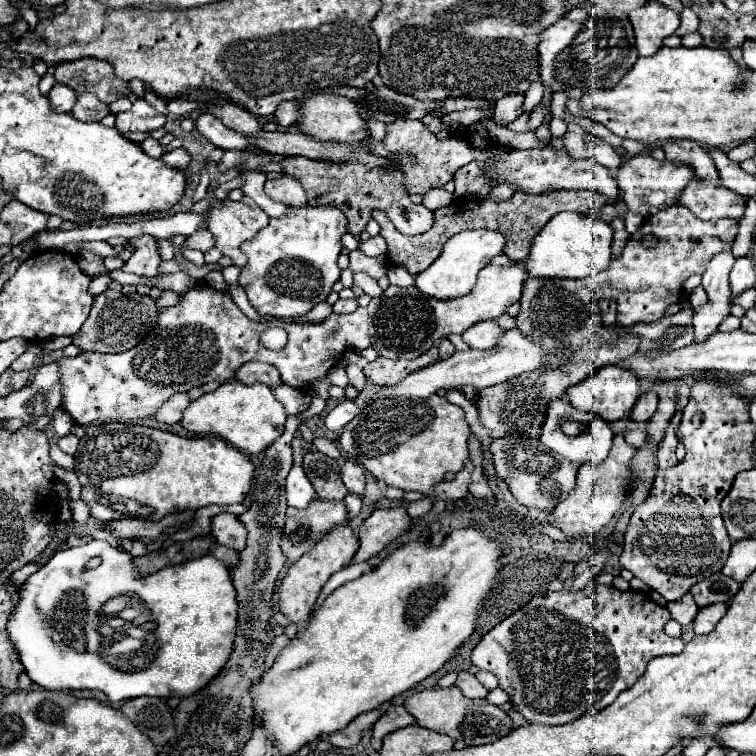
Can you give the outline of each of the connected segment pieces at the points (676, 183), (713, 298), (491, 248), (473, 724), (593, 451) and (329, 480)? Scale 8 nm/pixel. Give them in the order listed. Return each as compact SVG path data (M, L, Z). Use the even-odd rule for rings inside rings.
M647 153L633 155L615 169L615 181L617 181L619 189L625 193L625 205L629 207L629 211L641 213L643 217L651 215L651 213L643 213L643 203L649 203L655 209L673 205L673 203L677 203L679 191L683 191L691 179L693 179L693 171L687 165L677 165L677 163L669 163L669 161L661 163Z
M731 251L715 253L707 263L707 269L703 273L703 289L707 291L709 305L695 309L693 315L693 329L697 343L705 341L705 337L715 333L719 323L729 315L729 303L731 303L729 271L733 263L735 257Z
M491 229L461 231L445 243L443 253L421 275L415 275L415 287L433 299L449 301L449 299L465 297L475 287L475 277L479 269L483 269L491 261L491 257L501 255L503 245L505 245L505 237L497 231L491 231Z
M431 687L413 693L411 697L405 699L405 709L415 717L417 725L427 727L431 731L441 731L449 735L453 741L461 739L467 745L483 745L487 741L501 739L513 729L509 715L501 707L487 703L487 699L469 699L457 687L449 687L449 689Z
M567 397L553 399L547 405L545 421L543 421L543 427L541 427L541 443L545 447L549 447L553 453L563 455L565 459L569 459L573 463L585 463L585 461L601 463L601 461L607 459L607 455L611 451L611 441L613 441L613 431L611 431L609 423L603 421L599 415L593 415L593 413L585 413L585 411L575 409L567 401ZM563 423L577 423L577 433L575 435L567 435L563 431Z
M319 451L307 453L303 459L303 469L313 483L317 497L323 501L341 501L347 495L347 489L341 481L339 463Z

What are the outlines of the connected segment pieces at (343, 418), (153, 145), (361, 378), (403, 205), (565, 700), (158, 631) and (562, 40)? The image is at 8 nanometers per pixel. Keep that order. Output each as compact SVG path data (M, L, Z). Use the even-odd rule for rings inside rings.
M345 399L345 401L341 401L333 411L329 411L329 415L325 417L325 427L327 427L329 431L339 433L357 413L359 413L359 407L357 407L353 401Z
M149 137L149 139L141 141L141 143L139 143L139 147L141 147L141 151L143 151L143 153L147 153L147 155L149 155L149 157L153 157L153 159L159 159L159 157L163 155L163 151L165 151L165 147L163 147L157 139L153 139L153 137Z
M349 365L347 367L347 375L349 375L349 383L355 385L359 389L359 393L365 389L365 375L357 365Z
M287 157L283 159L283 173L301 179L305 185L309 205L313 207L337 207L347 217L347 229L353 235L359 235L367 221L371 219L373 209L383 209L393 225L405 235L419 235L431 229L433 213L425 205L417 205L409 199L405 191L405 177L399 165L391 161L315 161L307 157Z
M591 581L581 591L549 591L535 597L511 617L495 625L477 647L471 651L471 663L483 671L493 671L499 687L509 695L511 707L517 709L529 723L561 725L577 719L583 713L595 713L611 705L623 689L629 689L645 665L659 655L677 655L683 651L683 639L673 639L665 633L669 611L651 601L641 591L617 591L613 585Z
M95 539L79 547L57 551L47 565L43 565L21 585L19 603L11 613L13 615L7 623L7 635L33 683L53 691L103 691L113 703L143 695L187 697L197 693L197 689L201 689L205 681L213 679L213 675L217 675L217 669L221 669L229 659L233 629L237 625L237 601L229 571L213 555L203 555L183 565L171 565L145 577L137 577L137 565L133 563L131 553L111 547L107 541ZM91 557L101 557L103 563L95 569L85 569ZM119 595L129 597L131 607L139 611L139 617L129 623L125 621L123 629L135 627L147 633L143 639L139 639L141 647L129 653L113 651L113 645L109 641L109 615L101 611L101 607L109 599Z
M627 15L615 19L591 17L583 23L563 17L557 25L541 33L539 57L541 81L553 91L565 93L569 99L581 99L593 89L611 89L639 59L633 27Z

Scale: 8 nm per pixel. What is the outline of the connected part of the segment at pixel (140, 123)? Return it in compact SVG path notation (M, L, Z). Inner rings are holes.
M137 99L133 103L133 107L125 113L117 113L115 115L115 129L121 135L127 133L149 133L155 129L161 129L165 125L165 115L159 115L145 99Z

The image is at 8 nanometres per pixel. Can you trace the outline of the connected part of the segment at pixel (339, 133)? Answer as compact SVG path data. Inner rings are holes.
M317 93L301 103L301 117L299 117L299 127L303 133L317 137L319 141L363 141L369 139L369 129L367 129L367 119L361 117L359 107L355 101L339 95L329 95L329 93Z

